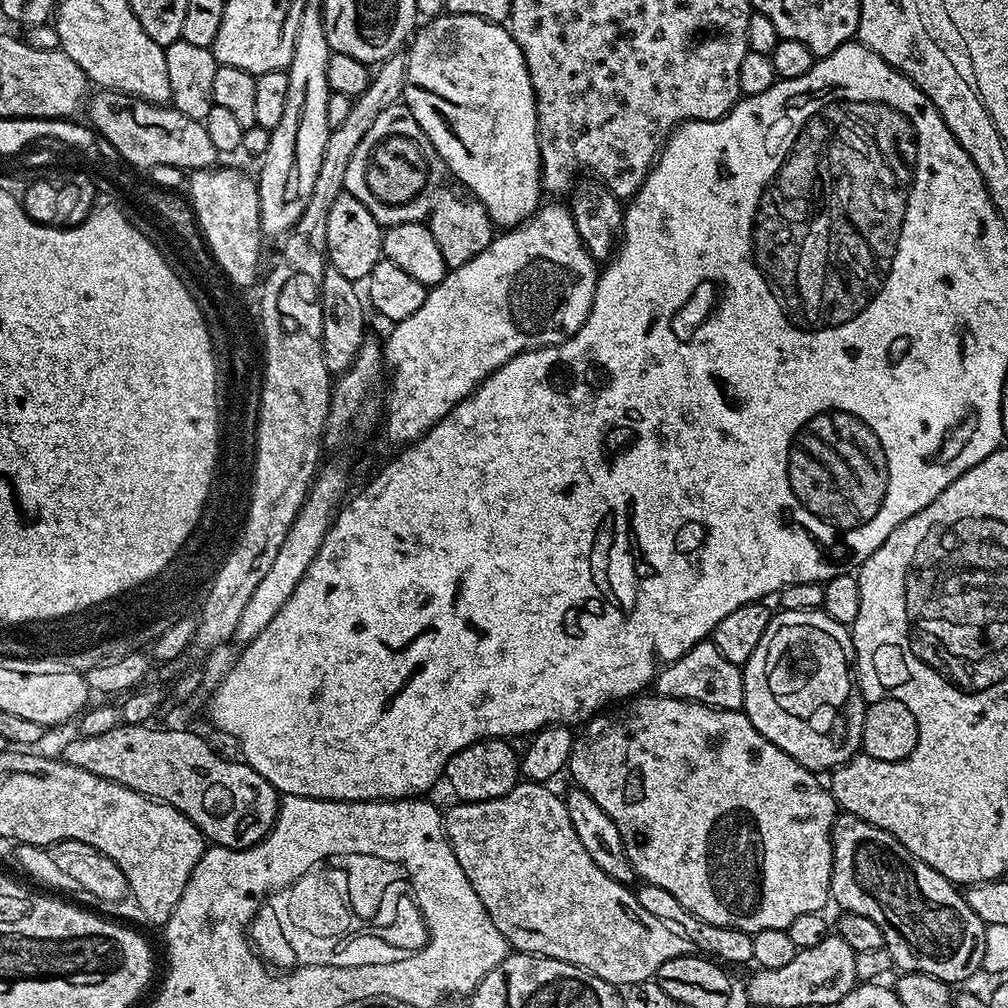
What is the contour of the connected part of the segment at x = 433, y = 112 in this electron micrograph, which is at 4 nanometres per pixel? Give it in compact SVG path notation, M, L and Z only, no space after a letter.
M439 15L434 17L424 29L421 27L411 37L410 43L407 45L408 73L404 83L403 103L408 105L410 114L414 114L418 126L422 126L426 138L430 138L436 155L441 156L444 160L445 169L451 175L453 172L469 188L467 191L475 199L482 202L482 206L490 214L493 225L499 226L504 230L515 228L517 224L523 224L524 221L529 220L542 203L540 147L538 146L538 126L536 125L536 95L532 89L528 67L522 58L522 50L518 46L518 42L514 42L511 31L504 24L492 24L489 20L483 20L477 16Z

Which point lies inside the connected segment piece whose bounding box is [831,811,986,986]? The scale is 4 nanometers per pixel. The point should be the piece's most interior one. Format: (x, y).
(926, 926)

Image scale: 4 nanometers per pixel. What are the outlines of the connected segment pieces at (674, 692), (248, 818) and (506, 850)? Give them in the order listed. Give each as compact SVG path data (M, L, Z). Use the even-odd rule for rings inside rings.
M709 638L686 650L682 658L667 661L656 673L654 692L658 696L669 696L675 700L693 700L695 704L738 712L743 709L746 698L744 670L741 665L724 657L722 650L718 650L715 642Z
M120 722L116 728L106 734L94 737L80 736L65 746L62 758L70 766L90 770L98 778L106 778L148 796L151 800L160 800L174 806L204 835L205 841L221 848L252 848L270 834L280 812L281 793L276 791L258 770L249 764L236 760L223 760L196 732L187 732L184 728L152 728L148 724L125 724Z
M518 782L502 798L483 800L473 804L456 802L453 803L452 809L444 812L444 829L448 831L448 840L452 843L454 858L458 858L458 866L462 866L466 878L470 878L470 886L474 886L474 894L478 894L482 906L486 906L486 914L490 914L494 926L498 926L501 934L508 939L509 945L518 952L530 952L533 956L549 956L555 960L573 964L613 986L640 984L643 980L653 979L662 966L662 962L670 962L670 958L679 956L697 955L694 942L690 942L676 929L654 918L654 914L649 914L638 902L636 893L631 887L619 884L617 880L610 879L606 873L598 870L594 858L586 854L582 842L578 839L578 834L574 834L574 822L570 822L570 814L566 810L563 799L559 795L555 796L548 788L551 787L540 782Z

